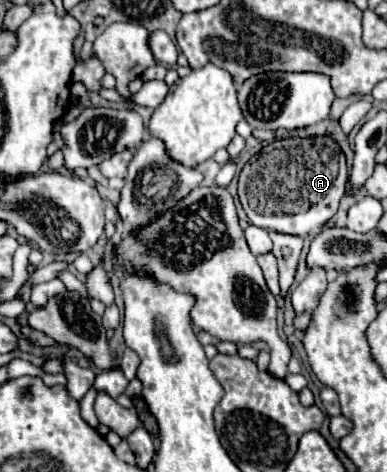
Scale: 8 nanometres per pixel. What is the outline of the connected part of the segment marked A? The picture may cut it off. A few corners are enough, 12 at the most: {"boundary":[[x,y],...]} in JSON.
{"boundary":[[330,135],[268,143],[244,165],[252,225],[306,237],[338,211]]}

